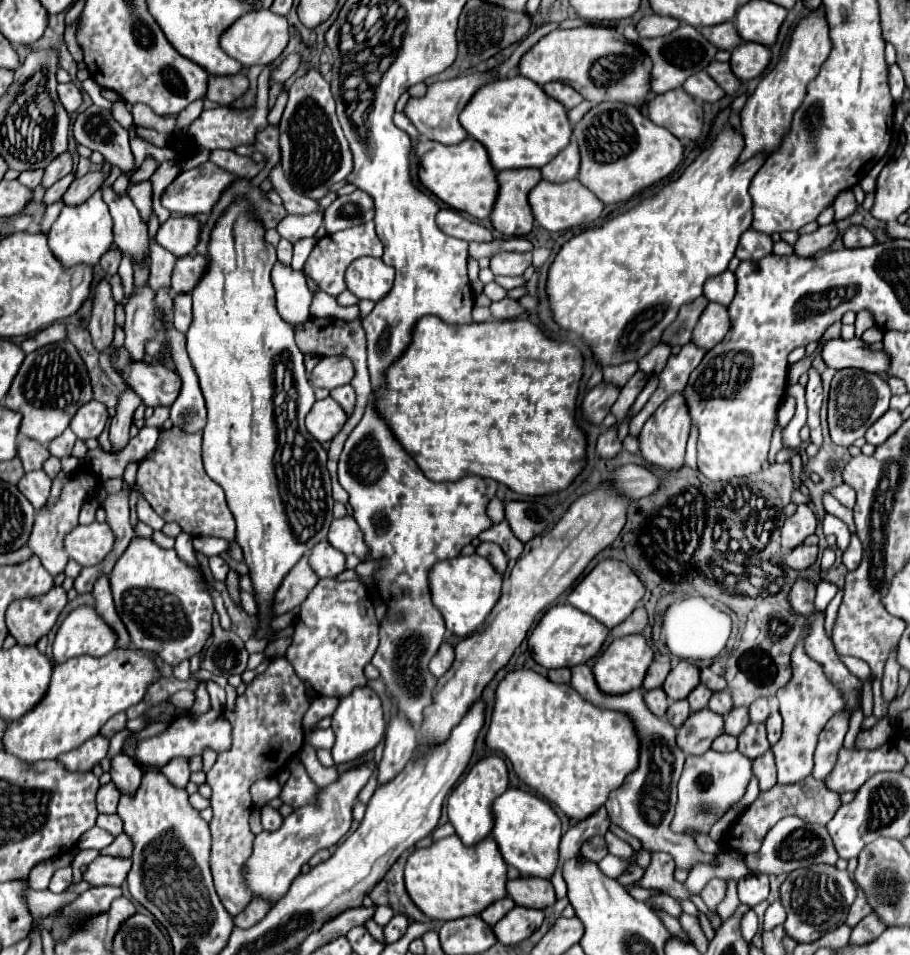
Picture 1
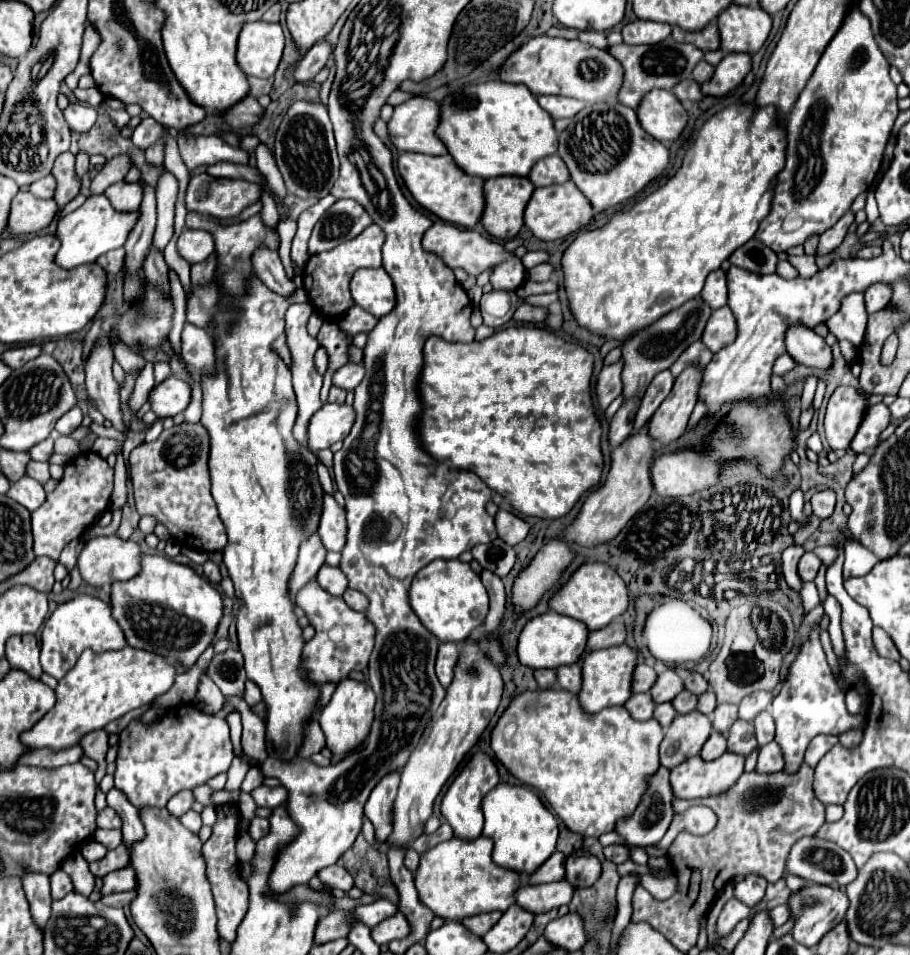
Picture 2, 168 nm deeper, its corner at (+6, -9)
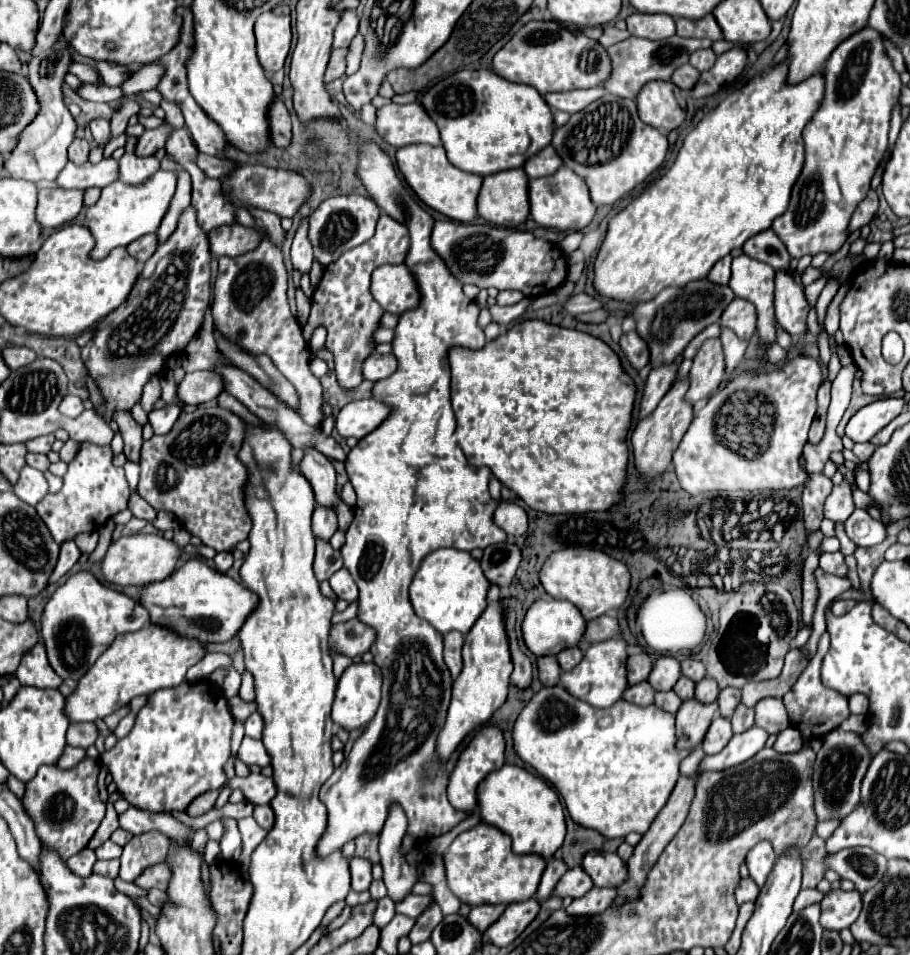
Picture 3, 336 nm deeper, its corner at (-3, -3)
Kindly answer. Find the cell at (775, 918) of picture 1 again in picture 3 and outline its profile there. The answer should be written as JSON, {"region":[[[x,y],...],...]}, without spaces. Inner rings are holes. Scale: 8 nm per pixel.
{"region":[[[812,888],[812,890],[800,890],[800,894],[798,894],[796,902],[794,902],[794,910],[802,910],[804,906],[810,906],[810,904],[814,904],[814,902],[820,902],[822,896],[824,896],[824,894],[818,892],[816,888]]]}

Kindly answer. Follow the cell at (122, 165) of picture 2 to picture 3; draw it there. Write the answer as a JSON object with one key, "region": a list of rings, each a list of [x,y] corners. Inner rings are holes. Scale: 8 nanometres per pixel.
{"region":[[[168,124],[160,126],[160,128],[156,128],[156,130],[146,130],[146,132],[138,138],[136,148],[134,148],[134,154],[136,154],[138,158],[148,158],[148,156],[152,156],[156,150],[164,148],[164,142],[166,142],[168,134],[170,134],[170,126],[168,126]]]}

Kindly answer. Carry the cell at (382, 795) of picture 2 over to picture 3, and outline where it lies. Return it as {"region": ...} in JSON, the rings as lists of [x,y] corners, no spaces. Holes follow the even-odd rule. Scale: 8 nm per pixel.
{"region":[[[392,804],[386,824],[380,832],[380,864],[384,868],[384,884],[388,888],[388,896],[398,902],[410,894],[410,888],[418,880],[418,872],[410,866],[400,850],[402,838],[406,834],[408,820],[402,806]]]}

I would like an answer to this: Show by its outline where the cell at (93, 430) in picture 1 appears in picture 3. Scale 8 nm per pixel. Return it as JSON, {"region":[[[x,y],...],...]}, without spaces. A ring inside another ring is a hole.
{"region":[[[68,394],[68,396],[62,400],[62,404],[60,404],[60,412],[62,412],[64,416],[76,418],[76,416],[80,416],[80,414],[84,412],[84,404],[82,404],[82,400],[80,400],[78,396]]]}

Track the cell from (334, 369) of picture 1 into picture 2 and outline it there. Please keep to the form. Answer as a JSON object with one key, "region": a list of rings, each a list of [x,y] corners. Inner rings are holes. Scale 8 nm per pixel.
{"region":[[[349,362],[349,364],[345,364],[343,368],[339,368],[339,370],[335,372],[333,384],[339,386],[339,388],[345,388],[345,390],[355,390],[355,388],[361,384],[363,376],[365,376],[363,364],[353,364],[353,362]]]}

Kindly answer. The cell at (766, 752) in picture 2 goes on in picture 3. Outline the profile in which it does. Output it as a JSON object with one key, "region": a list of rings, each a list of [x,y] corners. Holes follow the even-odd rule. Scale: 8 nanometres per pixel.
{"region":[[[790,726],[782,734],[778,734],[778,738],[774,742],[774,750],[780,754],[792,754],[792,752],[802,750],[802,736],[798,734],[798,730],[794,730]]]}

